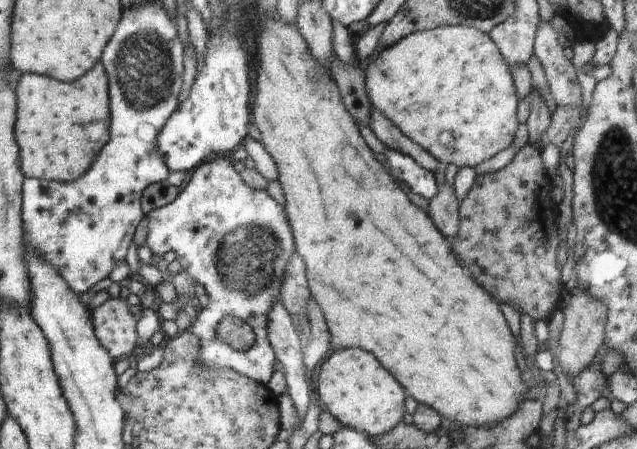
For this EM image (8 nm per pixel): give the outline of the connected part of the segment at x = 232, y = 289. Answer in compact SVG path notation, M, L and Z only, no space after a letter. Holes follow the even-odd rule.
M218 156L209 162L201 163L194 169L190 181L180 191L174 202L147 213L148 238L146 245L154 255L163 256L167 251L175 251L182 269L202 283L210 297L204 309L198 309L197 317L192 320L190 331L201 340L199 356L209 366L232 368L251 380L267 384L277 356L273 344L269 342L269 311L274 300L278 299L282 278L288 258L294 253L294 242L285 208L282 207L267 190L257 190L246 185L232 163L226 157ZM226 314L237 315L250 324L256 333L256 341L249 350L240 351L233 348L218 336L216 327Z

